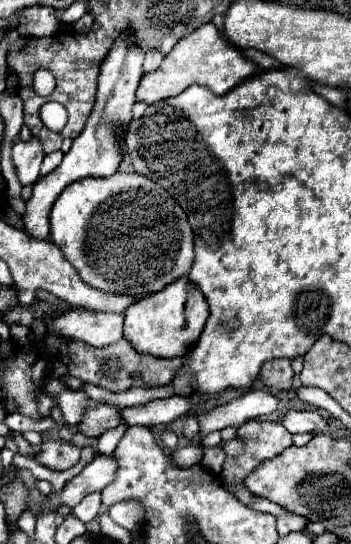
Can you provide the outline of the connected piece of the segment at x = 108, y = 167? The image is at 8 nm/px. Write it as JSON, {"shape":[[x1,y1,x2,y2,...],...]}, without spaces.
{"shape":[[123,32,117,42,113,44,113,48,107,52,103,64,101,64,101,72,99,72,99,88,97,88,97,100,95,106,91,110,91,116,83,128,83,132,73,140,71,150,63,156,63,162,45,178,41,178,35,186,33,186,33,196,27,200,27,208,25,208,25,232,33,238,45,240,49,234,49,214,51,208,55,204,55,200,59,198,59,194,73,184,75,180,83,180,89,176,97,176,97,178,105,178,111,176,113,172,119,170,119,164,123,160,123,138,129,130,131,124,131,108,135,104,135,90,137,84,141,80,143,74,143,50,141,50,141,42,129,34]]}

